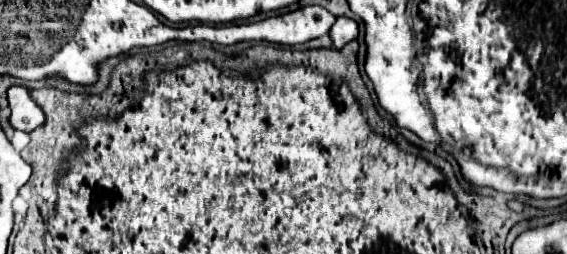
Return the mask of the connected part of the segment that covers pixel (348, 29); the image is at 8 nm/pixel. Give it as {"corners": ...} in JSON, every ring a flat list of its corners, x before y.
{"corners":[[337,18,329,30,329,36,333,40,333,48,343,48,347,42,355,40,357,34,359,34,357,22,351,18]]}

